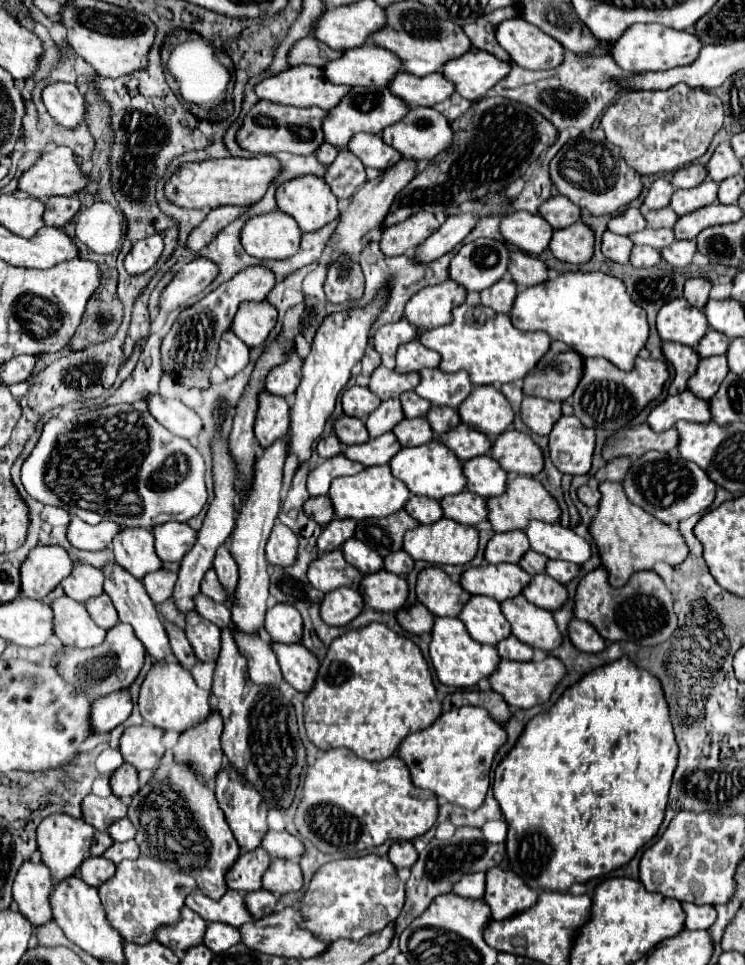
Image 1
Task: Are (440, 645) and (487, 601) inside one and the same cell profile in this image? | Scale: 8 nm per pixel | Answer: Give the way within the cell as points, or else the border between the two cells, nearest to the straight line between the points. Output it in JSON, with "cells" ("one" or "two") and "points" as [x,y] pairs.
{"cells":"two","points":[[459,617],[461,622],[467,627],[473,640],[476,640],[479,644],[496,646]]}

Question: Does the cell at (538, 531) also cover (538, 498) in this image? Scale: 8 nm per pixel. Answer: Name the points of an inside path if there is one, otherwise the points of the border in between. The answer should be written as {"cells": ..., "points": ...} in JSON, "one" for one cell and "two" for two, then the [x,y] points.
{"cells":"two","points":[[525,531],[532,521],[559,523]]}

